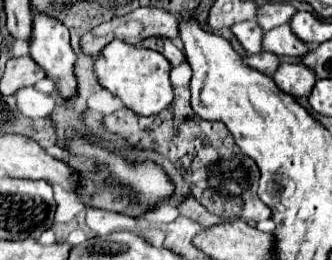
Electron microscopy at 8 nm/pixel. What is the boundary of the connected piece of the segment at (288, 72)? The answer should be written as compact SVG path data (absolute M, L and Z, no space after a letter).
M282 63L272 75L272 79L284 93L296 99L308 97L316 83L316 75L312 73L312 69L304 67L302 63Z

